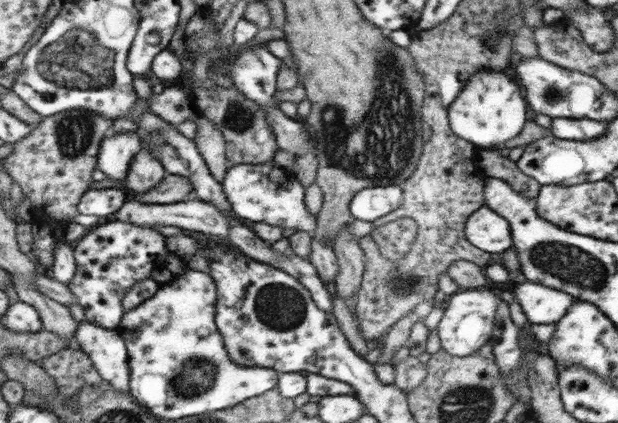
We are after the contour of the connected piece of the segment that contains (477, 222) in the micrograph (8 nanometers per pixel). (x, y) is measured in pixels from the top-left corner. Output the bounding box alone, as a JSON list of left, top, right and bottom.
[464,206,513,253]

